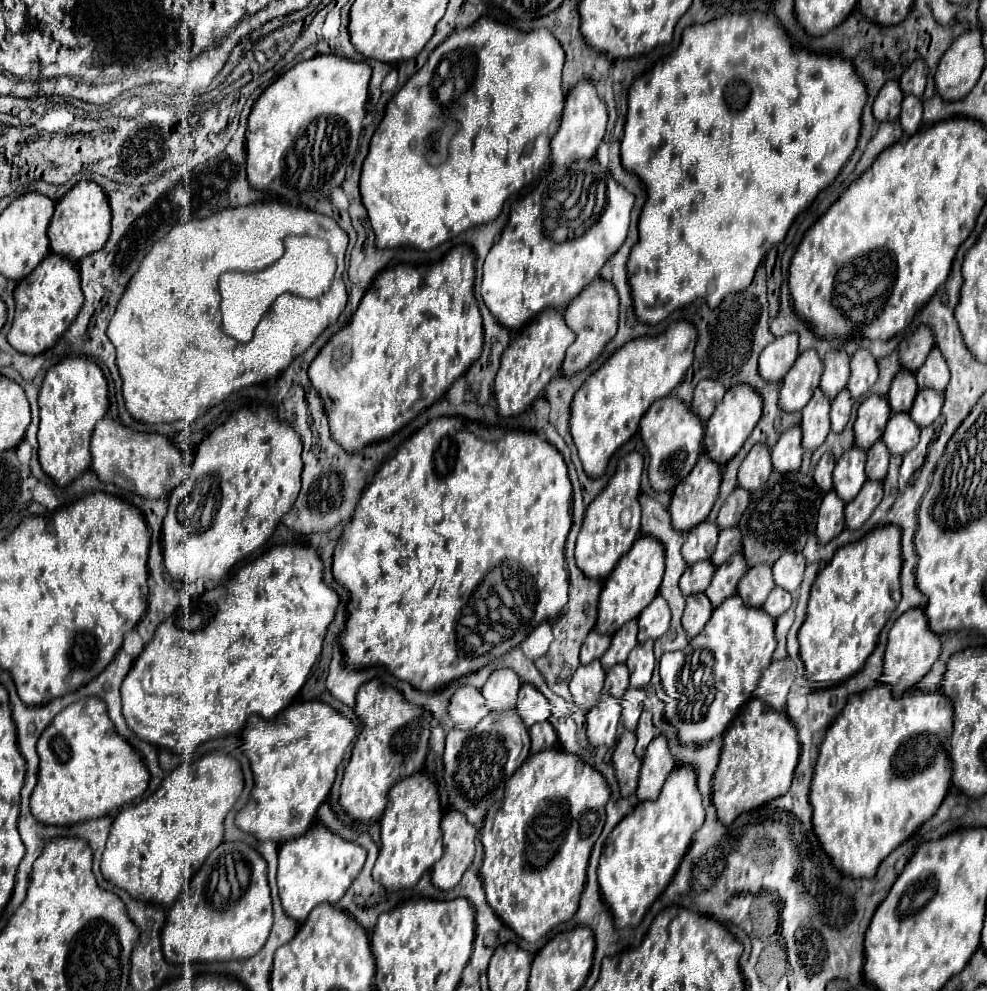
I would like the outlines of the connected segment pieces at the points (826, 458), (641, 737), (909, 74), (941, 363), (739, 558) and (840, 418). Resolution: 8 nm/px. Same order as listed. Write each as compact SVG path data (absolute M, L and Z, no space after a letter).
M825 452L825 454L821 456L821 460L817 462L817 466L815 466L815 472L813 472L813 478L815 478L817 486L819 486L821 490L825 490L825 492L833 488L833 484L831 484L833 468L835 468L835 458L833 458L831 452Z
M643 710L643 714L641 714L641 718L639 718L639 724L637 724L637 730L635 730L635 734L637 734L637 746L635 746L635 754L637 754L637 758L643 758L643 754L645 754L645 750L647 750L647 744L655 738L655 726L653 726L653 722L651 722L651 712L649 710Z
M917 58L901 76L899 84L901 84L901 90L905 94L915 94L915 96L921 96L923 90L925 90L925 82L927 82L927 76L925 76L925 62L923 58Z
M935 346L931 354L927 356L927 362L915 372L919 388L933 388L937 392L943 392L949 384L949 368L941 354L941 350Z
M741 552L733 554L723 566L719 566L715 570L713 582L705 590L705 594L711 600L713 608L717 608L725 598L737 594L737 584L747 574L747 570L749 570L749 566L747 566L747 562L745 562Z
M847 388L841 390L837 398L833 398L831 402L831 430L833 432L841 432L847 426L851 418L851 406L853 406L853 398Z

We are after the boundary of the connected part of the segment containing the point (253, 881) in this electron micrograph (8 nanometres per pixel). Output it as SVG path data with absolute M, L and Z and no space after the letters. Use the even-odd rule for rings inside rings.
M223 842L207 856L171 906L161 934L163 956L183 965L249 958L263 948L271 924L273 912L263 856L243 842Z

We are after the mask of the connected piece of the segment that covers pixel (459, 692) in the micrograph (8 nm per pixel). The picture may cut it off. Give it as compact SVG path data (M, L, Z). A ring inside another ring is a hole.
M459 686L449 700L449 716L455 728L473 730L489 714L481 690L473 686Z

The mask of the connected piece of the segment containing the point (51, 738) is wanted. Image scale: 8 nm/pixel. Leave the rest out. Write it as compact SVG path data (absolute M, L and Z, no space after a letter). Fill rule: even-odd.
M89 696L61 710L41 734L37 742L37 754L41 758L41 764L37 774L39 782L31 796L31 814L43 824L63 826L101 818L141 796L149 784L149 772L143 758L117 734L113 722L109 720L105 702L97 696Z

